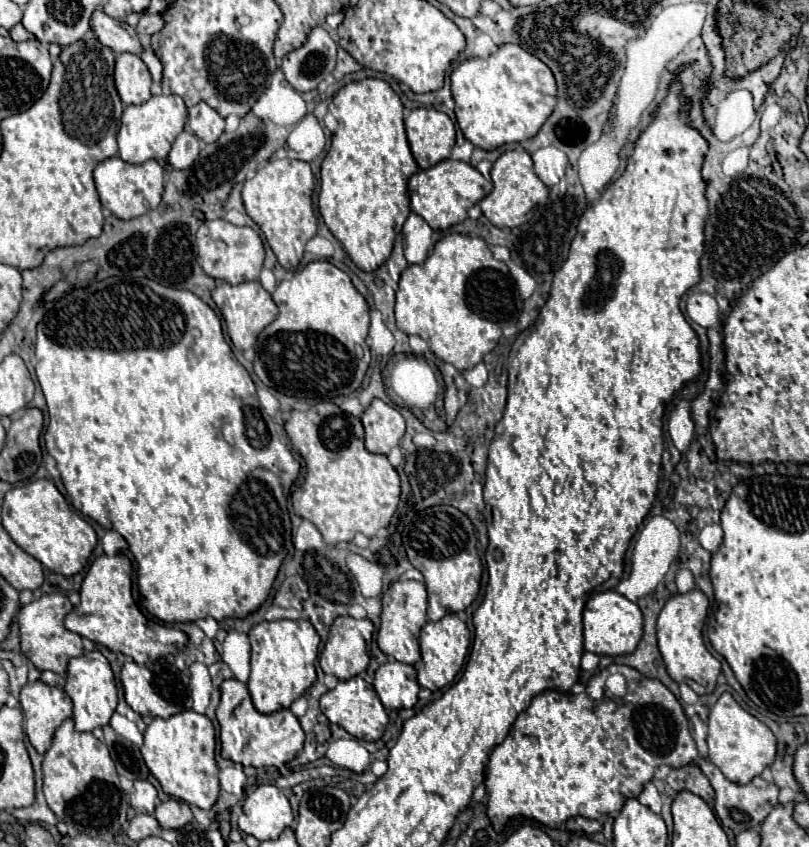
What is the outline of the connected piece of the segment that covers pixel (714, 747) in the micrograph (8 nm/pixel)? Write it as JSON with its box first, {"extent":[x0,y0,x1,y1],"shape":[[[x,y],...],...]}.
{"extent":[707,692,777,784],"shape":[[[725,692],[709,712],[707,746],[709,746],[709,760],[723,772],[727,780],[735,784],[749,784],[755,776],[761,776],[761,772],[769,768],[771,762],[775,760],[777,740],[763,722],[745,712],[735,702],[735,698],[729,692]]]}

